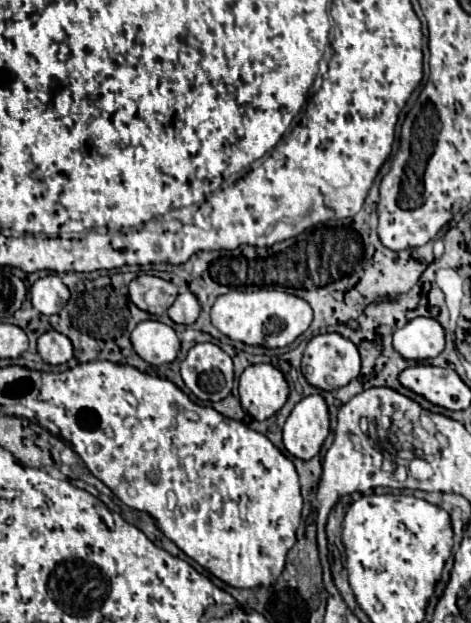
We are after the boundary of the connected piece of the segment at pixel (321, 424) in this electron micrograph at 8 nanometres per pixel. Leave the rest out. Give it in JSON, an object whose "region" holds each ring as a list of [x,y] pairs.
{"region":[[[318,393],[308,395],[292,409],[284,423],[284,447],[290,455],[308,461],[318,455],[328,433],[326,401]]]}

